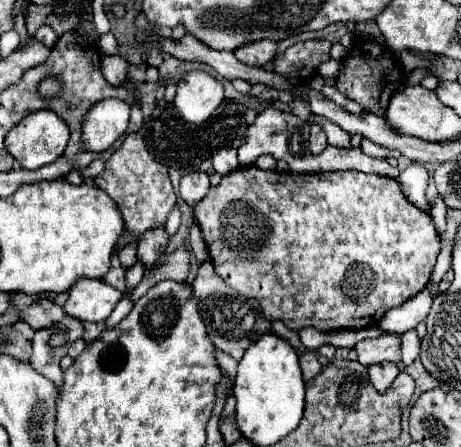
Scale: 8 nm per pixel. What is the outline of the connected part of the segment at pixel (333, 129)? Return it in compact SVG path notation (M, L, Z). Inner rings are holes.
M311 116L309 124L319 124L319 126L327 132L327 138L329 138L329 144L331 144L331 146L349 148L349 138L351 138L351 136L349 136L347 132L343 132L337 124L329 122L327 118L323 118L323 116Z

